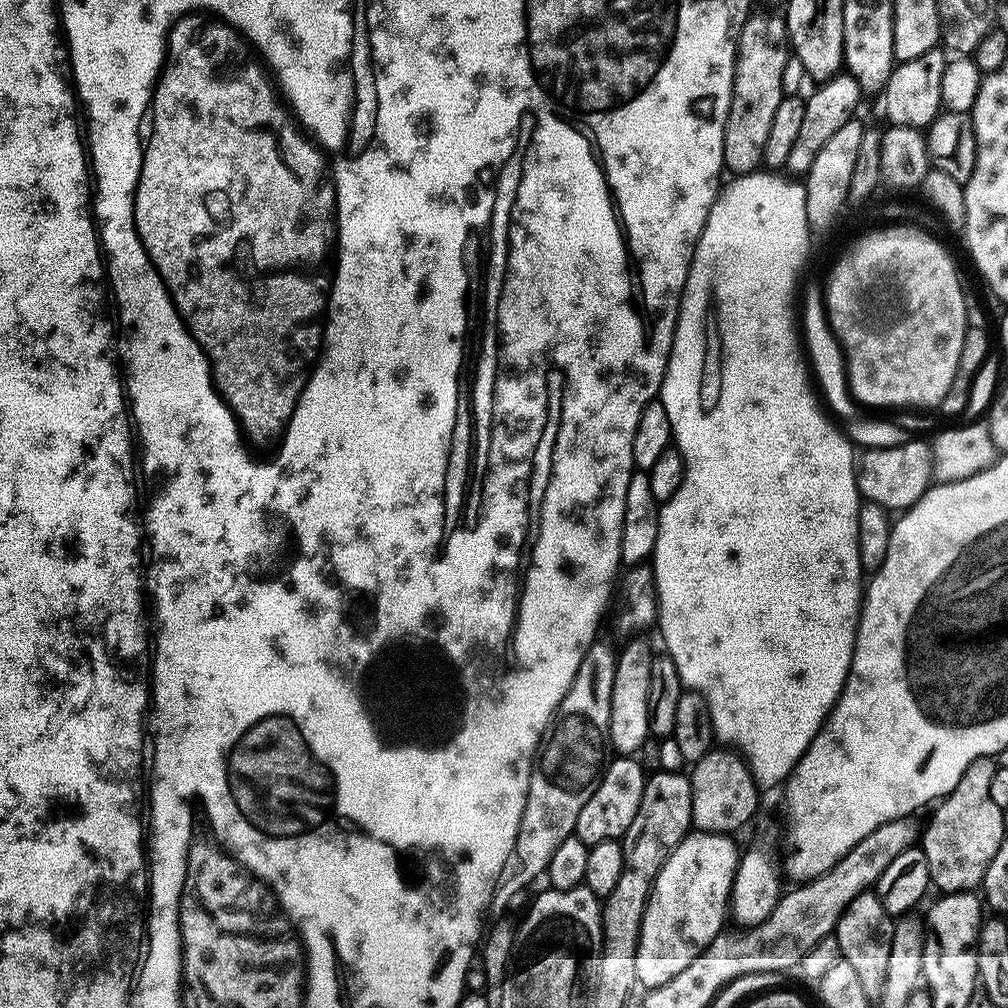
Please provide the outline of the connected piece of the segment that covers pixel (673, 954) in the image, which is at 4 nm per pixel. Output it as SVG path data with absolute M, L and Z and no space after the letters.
M693 831L666 858L652 882L637 950L637 981L651 990L670 982L717 939L729 911L738 851L731 835Z

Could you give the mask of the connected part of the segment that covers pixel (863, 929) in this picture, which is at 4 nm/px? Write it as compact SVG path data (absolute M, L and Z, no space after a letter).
M869 890L850 902L848 911L840 917L834 933L842 959L850 962L862 982L862 990L866 990L866 998L870 1002L879 1001L886 986L886 974L890 962L890 942L894 935L894 920L885 912L875 891Z

